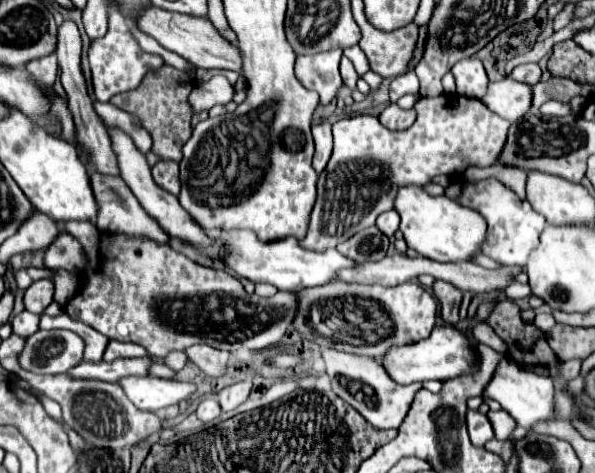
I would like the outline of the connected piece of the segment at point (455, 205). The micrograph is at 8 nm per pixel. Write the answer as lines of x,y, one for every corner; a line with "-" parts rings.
405,186
397,192
393,208
401,216
399,230
409,248
417,250
417,254
437,260
437,262
457,262
457,260
471,260
477,254
479,246
485,240
487,224
479,212
461,206
459,202
447,196
429,196
419,186

